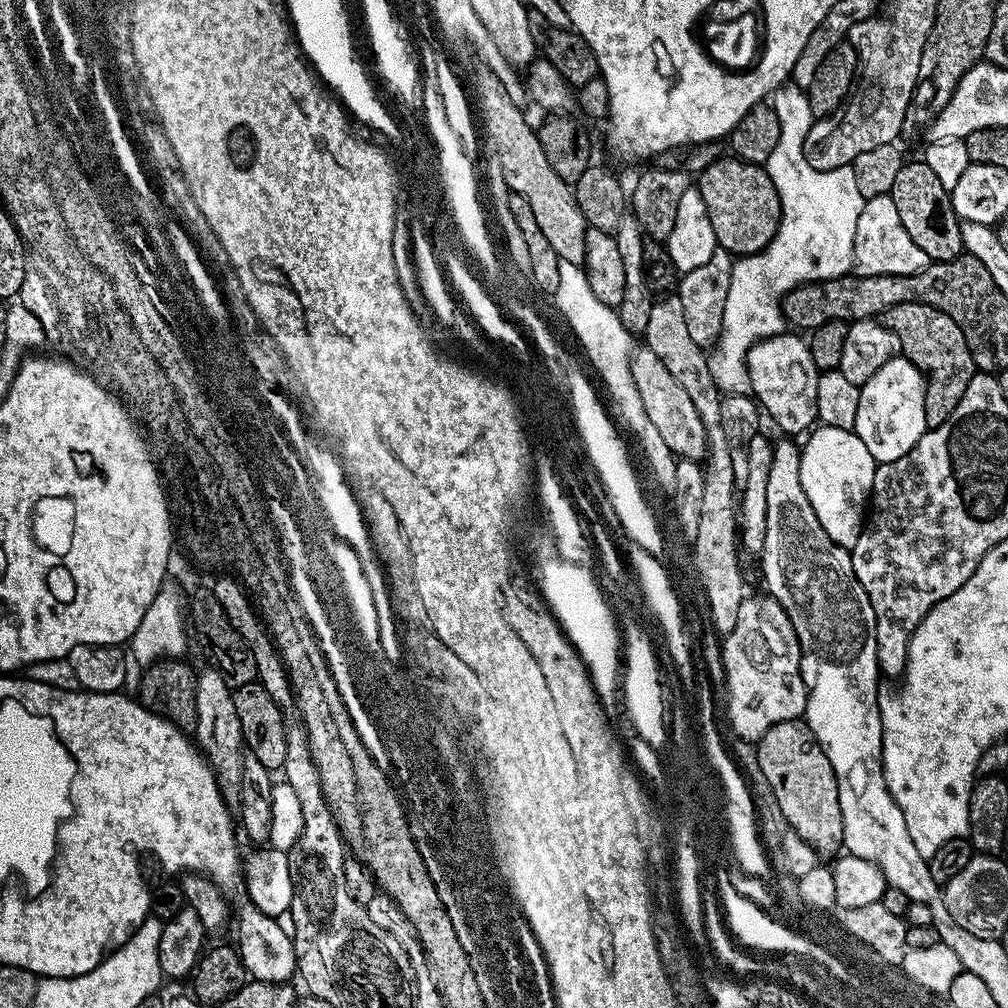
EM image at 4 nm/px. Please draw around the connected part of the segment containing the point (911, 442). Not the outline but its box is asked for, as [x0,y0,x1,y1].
[854,354,929,464]

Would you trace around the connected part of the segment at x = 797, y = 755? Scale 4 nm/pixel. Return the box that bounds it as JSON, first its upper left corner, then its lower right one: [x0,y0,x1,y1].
[755,719,844,857]

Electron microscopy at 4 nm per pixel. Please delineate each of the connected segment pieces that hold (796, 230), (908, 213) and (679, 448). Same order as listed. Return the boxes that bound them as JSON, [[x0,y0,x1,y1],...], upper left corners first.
[[708,86,865,396],[890,162,965,262],[630,346,708,461]]

